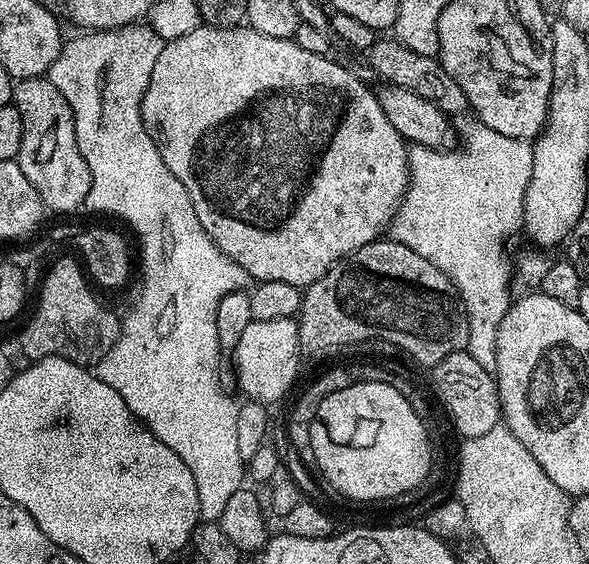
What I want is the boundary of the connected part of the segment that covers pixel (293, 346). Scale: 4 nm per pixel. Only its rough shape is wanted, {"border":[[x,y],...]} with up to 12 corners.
{"border":[[293,318],[254,320],[234,349],[247,399],[272,406],[302,367]]}

